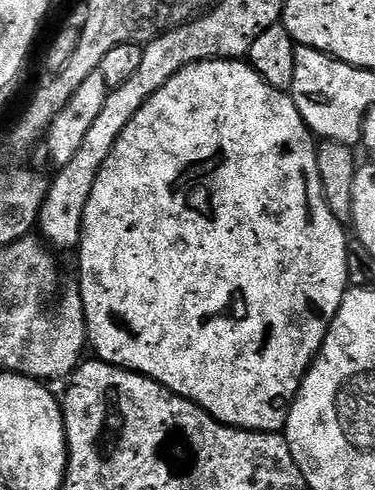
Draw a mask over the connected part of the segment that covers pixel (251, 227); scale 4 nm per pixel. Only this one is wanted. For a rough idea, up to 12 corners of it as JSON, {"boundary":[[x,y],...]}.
{"boundary":[[248,61],[135,112],[81,225],[102,362],[284,431],[350,289]]}

